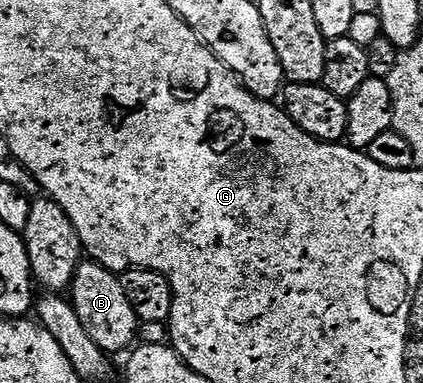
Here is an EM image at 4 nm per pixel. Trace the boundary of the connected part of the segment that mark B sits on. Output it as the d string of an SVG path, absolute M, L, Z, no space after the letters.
M83 262L73 275L72 292L73 309L77 312L79 322L83 322L83 330L87 330L87 338L91 338L95 346L107 354L124 353L138 339L139 321L135 310L131 310L131 302L127 302L127 293L123 291L118 273L96 262Z

